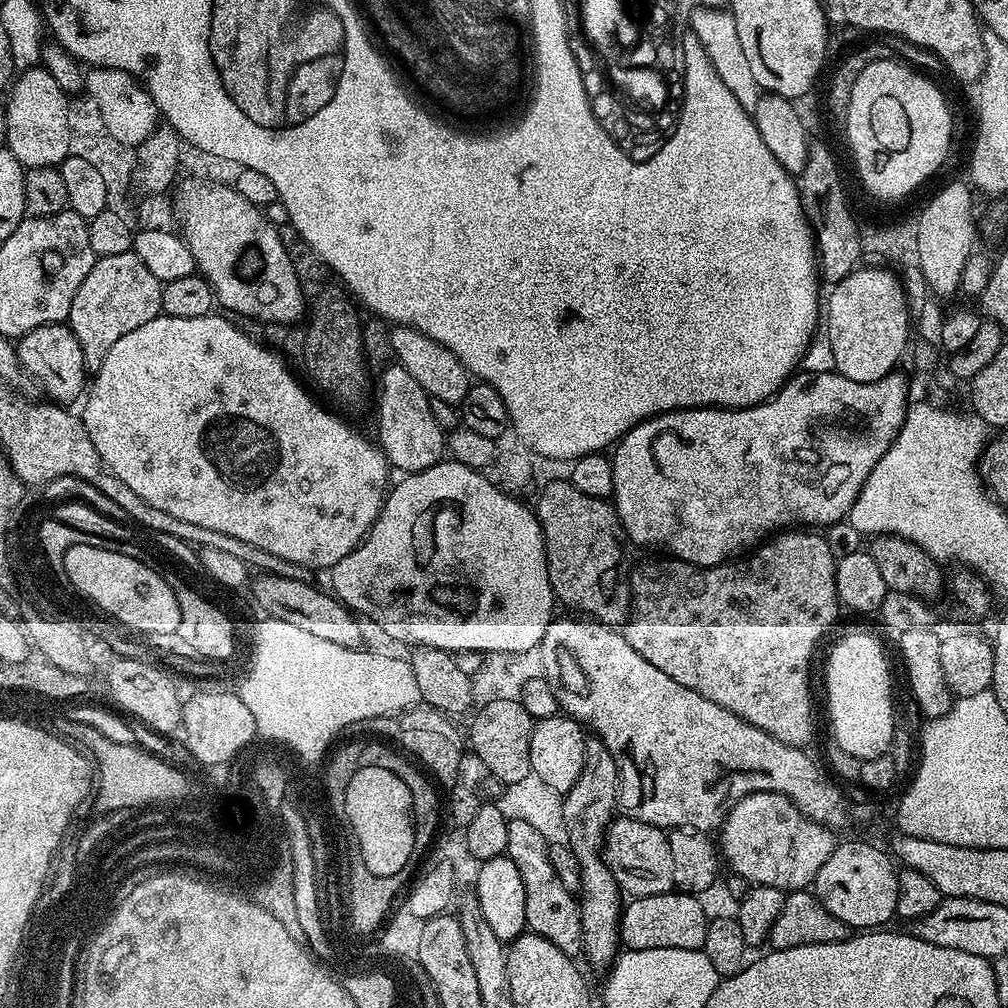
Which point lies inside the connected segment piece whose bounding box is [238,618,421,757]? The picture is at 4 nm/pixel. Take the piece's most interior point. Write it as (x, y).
(305, 690)

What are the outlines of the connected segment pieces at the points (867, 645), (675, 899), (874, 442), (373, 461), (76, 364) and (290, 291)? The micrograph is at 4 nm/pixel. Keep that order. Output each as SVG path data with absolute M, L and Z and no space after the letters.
M852 632L842 637L828 652L824 688L828 691L828 720L832 723L834 743L846 754L854 754L854 758L869 760L885 755L896 736L896 712L892 709L892 668L879 638L868 632Z
M673 890L629 899L620 914L620 944L634 950L703 949L709 920L702 912L699 898L691 892Z
M800 370L771 400L764 400L761 404L749 408L683 408L677 412L662 412L659 416L651 416L649 420L643 420L641 424L621 436L610 456L614 470L611 499L614 501L620 525L624 527L625 537L631 543L633 540L644 548L657 548L660 551L657 553L673 560L685 560L687 564L697 564L700 568L712 568L715 564L731 561L755 549L765 538L781 530L788 530L793 526L839 524L854 506L870 470L878 466L878 462L899 434L909 407L909 377L905 374L903 376L900 370L889 372L878 382L854 382L835 370L831 372Z
M161 314L146 322L146 326L138 326L138 330L130 330L130 334L118 338L110 354L106 354L102 366L95 369L93 376L96 377L93 380L91 377L90 387L82 400L86 434L90 434L90 442L94 442L94 450L98 450L105 468L126 482L138 498L150 502L150 506L158 506L158 510L166 510L166 514L182 518L182 522L194 522L194 526L202 526L206 530L222 530L222 534L231 534L234 538L242 538L242 542L262 546L262 550L286 558L287 562L296 562L313 570L330 570L360 545L378 518L380 507L384 505L390 465L384 457L383 448L373 441L372 445L358 429L348 428L346 421L335 416L335 411L327 412L323 408L325 405L292 377L290 369L271 347L265 346L259 339L248 337L219 314L202 318L174 318Z
M67 323L38 326L38 330L30 330L26 335L19 337L15 349L20 364L40 385L49 400L61 406L68 406L71 405L71 400L81 399L86 388L82 346L78 346L78 338L74 338L72 329Z
M213 178L181 179L175 185L175 192L174 211L179 235L183 236L186 246L190 246L190 254L194 254L196 272L211 286L215 303L220 308L229 308L238 314L249 315L264 324L295 325L299 316L305 315L306 295L301 288L302 276L296 273L297 265L293 257L286 254L286 246L282 246L280 228L269 222L261 209L246 202L246 198L238 194L235 186L220 184Z

